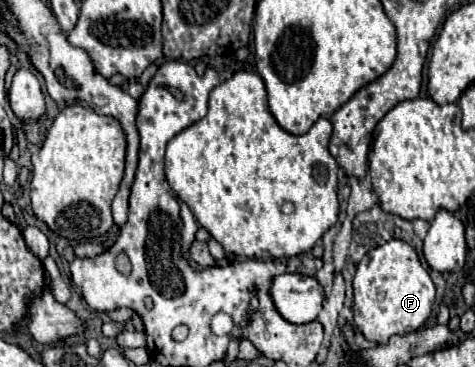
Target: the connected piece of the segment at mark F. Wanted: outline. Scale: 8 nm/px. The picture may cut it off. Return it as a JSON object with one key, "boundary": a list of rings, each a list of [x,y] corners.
{"boundary":[[[393,238],[361,258],[353,278],[353,294],[355,326],[367,340],[387,344],[391,336],[415,332],[427,322],[435,302],[435,284],[421,266],[415,248]]]}

